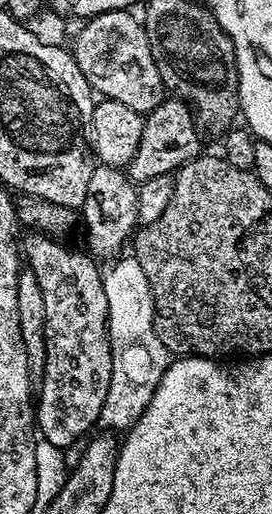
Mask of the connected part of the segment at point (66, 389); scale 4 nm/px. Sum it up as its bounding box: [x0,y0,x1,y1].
[22,232,112,448]

